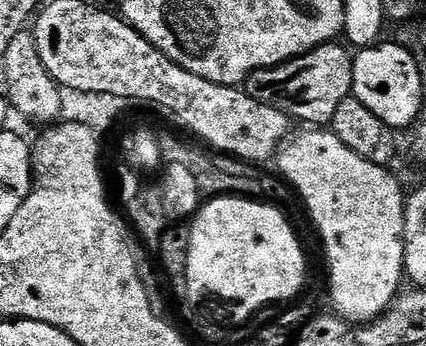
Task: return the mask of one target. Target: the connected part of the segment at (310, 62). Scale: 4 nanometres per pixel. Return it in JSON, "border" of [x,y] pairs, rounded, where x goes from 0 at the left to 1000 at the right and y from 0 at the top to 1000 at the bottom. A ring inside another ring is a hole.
{"border":[[[796,121],[756,127],[692,173],[671,173],[646,197],[617,197],[592,208],[575,234],[585,283],[622,306],[641,306],[695,350],[714,347],[721,364],[775,361],[782,329],[800,295],[826,275],[829,162]],[[702,344],[702,347],[700,347]]]}

